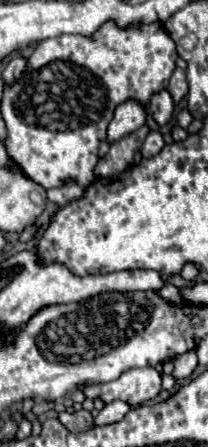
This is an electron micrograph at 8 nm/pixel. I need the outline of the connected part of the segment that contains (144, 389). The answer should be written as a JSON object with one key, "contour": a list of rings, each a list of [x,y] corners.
{"contour":[[[133,368],[113,382],[85,386],[83,392],[91,400],[101,398],[105,404],[123,400],[135,408],[153,400],[161,392],[161,376],[155,368]]]}

